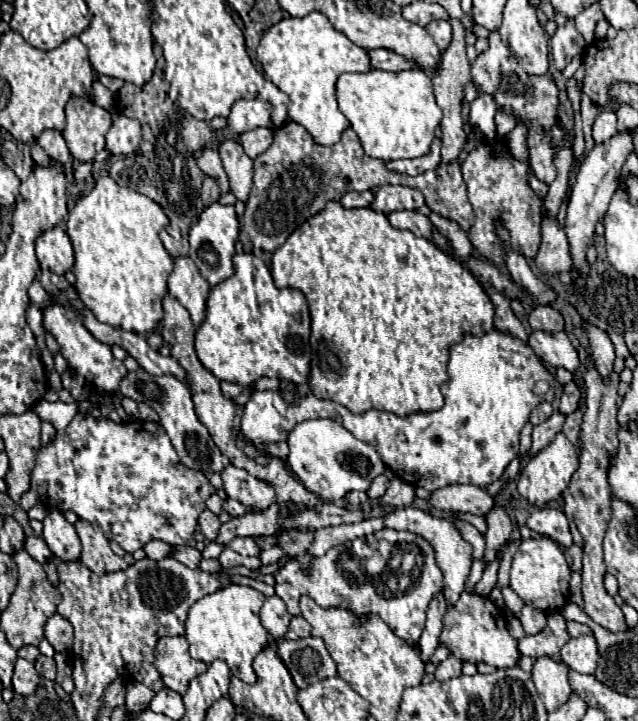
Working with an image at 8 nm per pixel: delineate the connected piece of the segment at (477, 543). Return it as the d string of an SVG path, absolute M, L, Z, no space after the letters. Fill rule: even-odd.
M454 521L454 525L456 525L456 529L460 529L460 535L464 537L464 541L468 541L472 545L472 559L474 561L482 559L482 555L484 555L484 537L480 535L480 531L466 521Z

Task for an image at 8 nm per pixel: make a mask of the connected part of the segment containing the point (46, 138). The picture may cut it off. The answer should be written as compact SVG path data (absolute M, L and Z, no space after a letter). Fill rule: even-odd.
M44 131L36 143L38 143L52 159L60 161L62 165L66 165L66 163L72 161L70 151L68 151L68 145L66 145L66 141L64 141L64 137L62 137L60 131Z

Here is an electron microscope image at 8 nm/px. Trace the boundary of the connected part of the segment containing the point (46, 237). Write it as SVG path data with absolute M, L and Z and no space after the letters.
M54 227L42 233L36 241L36 257L42 269L50 269L56 275L64 275L74 267L72 243L62 227Z

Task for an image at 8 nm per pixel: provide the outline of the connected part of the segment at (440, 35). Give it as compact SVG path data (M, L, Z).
M432 21L426 29L432 35L434 43L438 45L440 53L444 53L444 49L448 47L448 41L452 41L452 27L450 27L450 23L448 21Z

